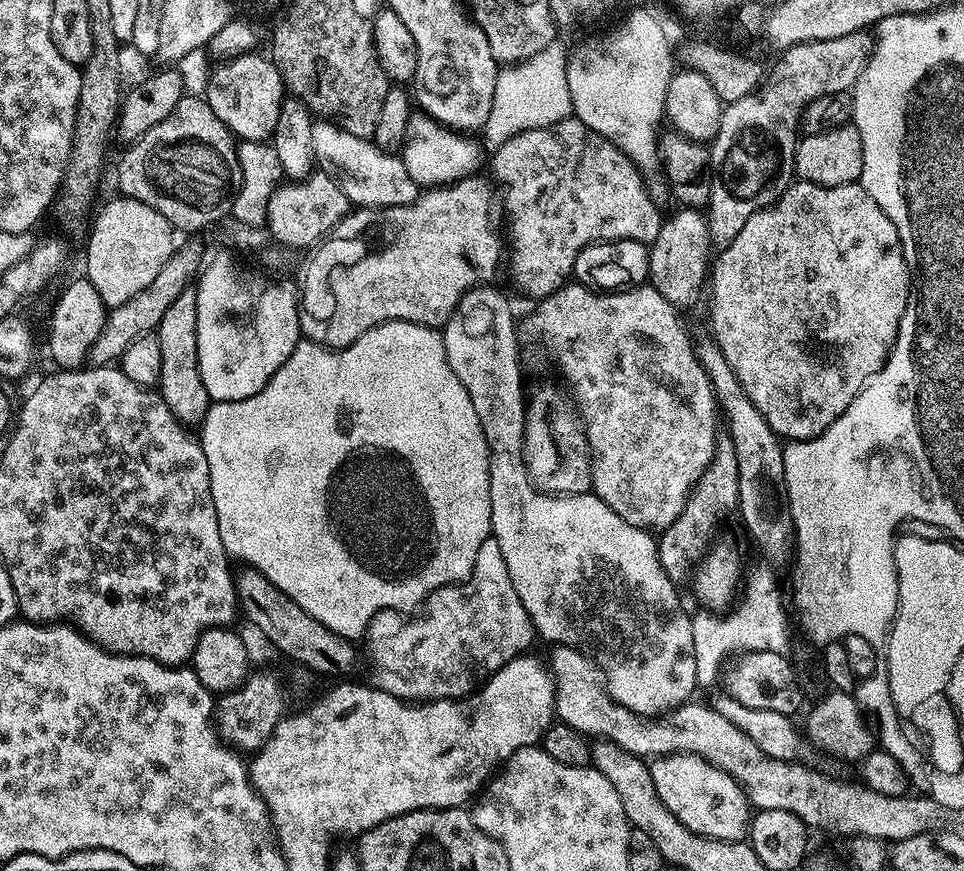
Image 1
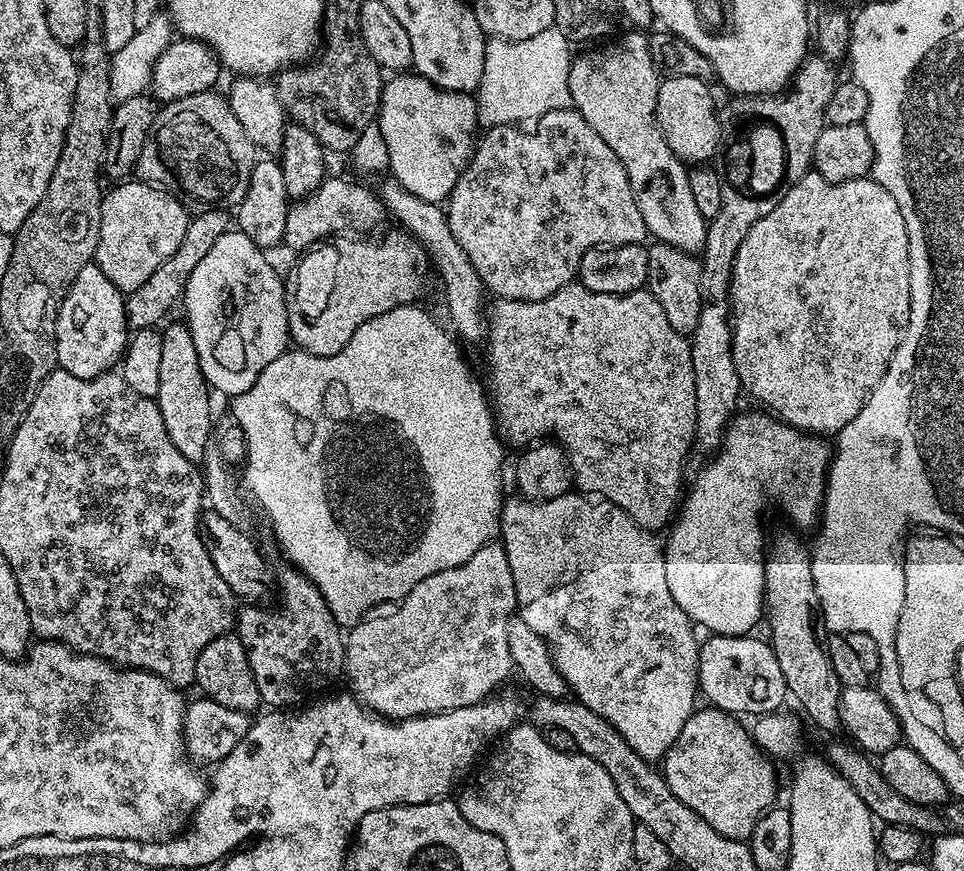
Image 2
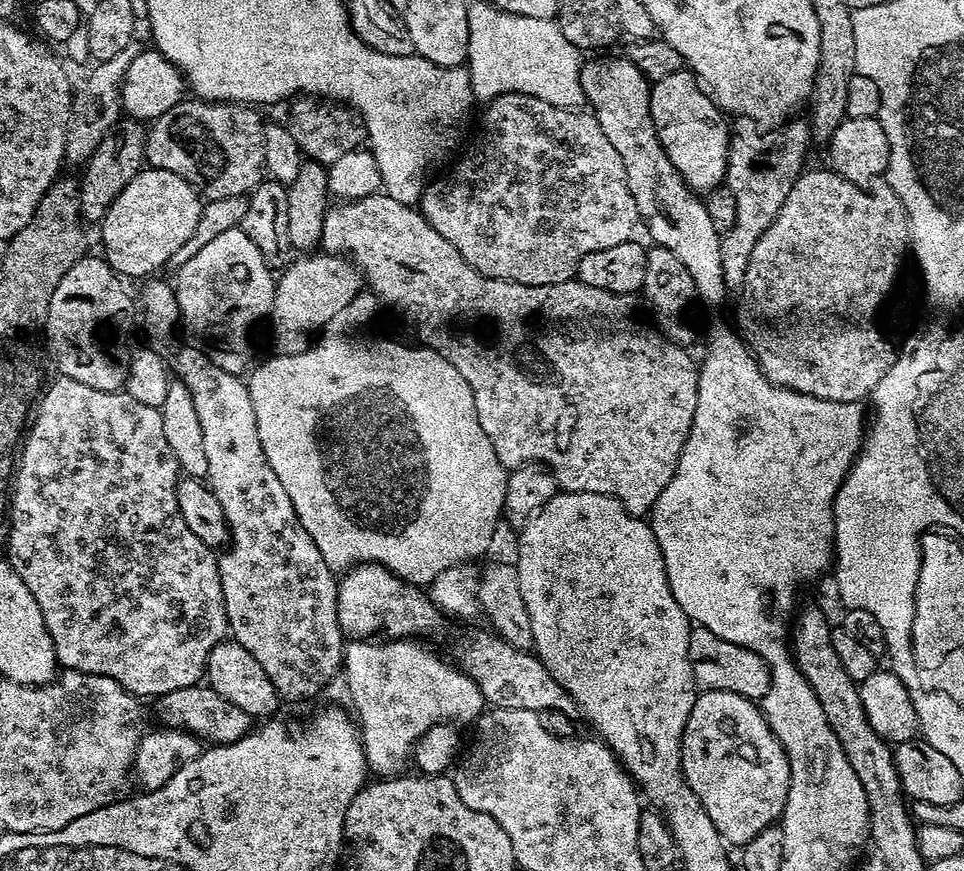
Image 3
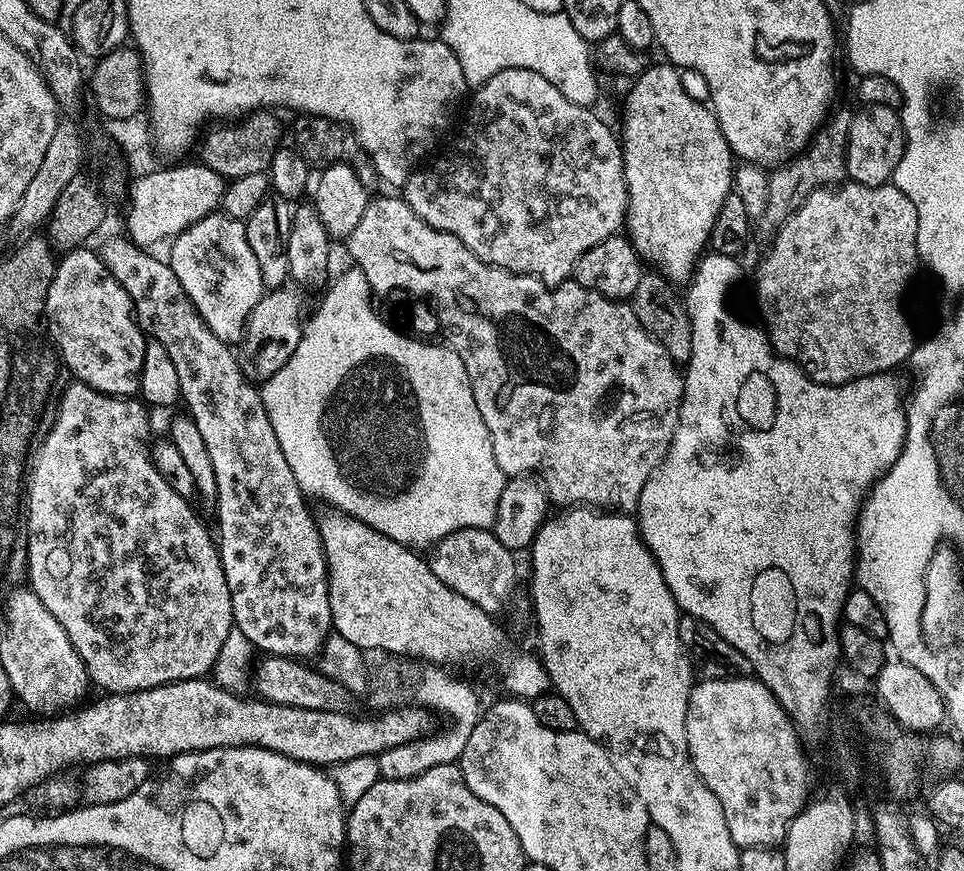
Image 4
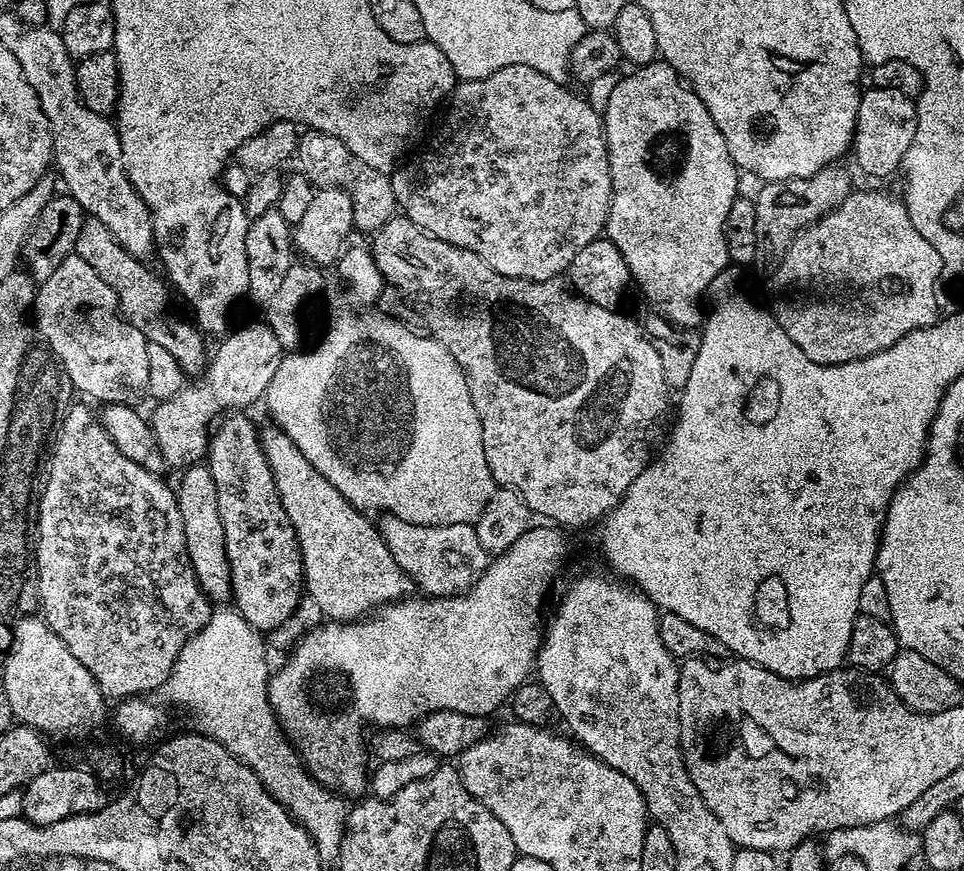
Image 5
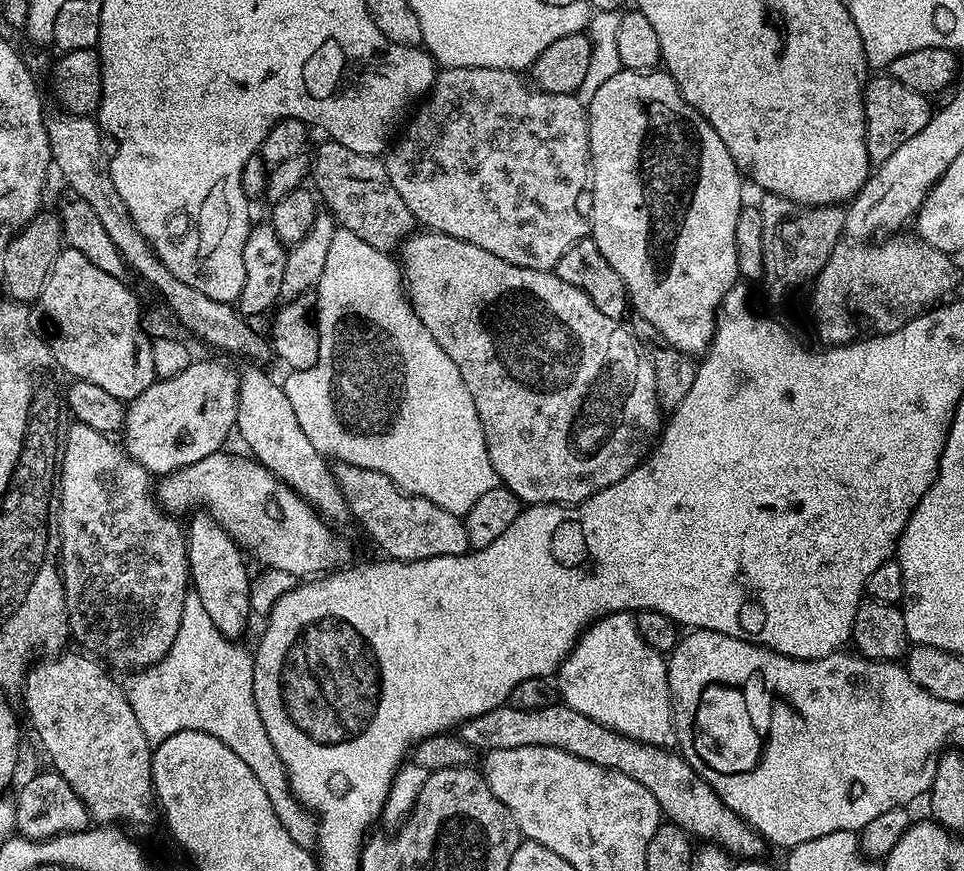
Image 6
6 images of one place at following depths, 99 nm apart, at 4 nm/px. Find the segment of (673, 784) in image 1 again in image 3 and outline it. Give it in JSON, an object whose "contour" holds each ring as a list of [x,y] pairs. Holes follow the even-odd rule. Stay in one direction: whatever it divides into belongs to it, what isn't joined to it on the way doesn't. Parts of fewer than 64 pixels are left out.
{"contour":[[[701,691],[686,722],[684,741],[680,747],[680,761],[688,785],[702,802],[706,814],[710,814],[710,822],[714,822],[718,834],[723,836],[729,845],[748,844],[750,838],[773,827],[783,817],[790,790],[790,762],[783,746],[770,730],[768,720],[757,701],[747,700],[737,692]]]}

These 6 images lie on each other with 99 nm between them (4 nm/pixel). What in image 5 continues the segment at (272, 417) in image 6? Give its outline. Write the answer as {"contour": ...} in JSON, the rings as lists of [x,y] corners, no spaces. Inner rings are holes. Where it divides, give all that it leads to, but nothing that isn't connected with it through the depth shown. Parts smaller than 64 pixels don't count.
{"contour":[[[271,427],[259,429],[260,445],[274,474],[282,510],[286,510],[286,518],[290,518],[300,543],[300,556],[304,559],[303,587],[307,595],[312,595],[313,602],[328,615],[325,617],[334,622],[359,620],[385,604],[407,597],[414,585],[402,566],[398,566],[398,562],[394,560],[394,554],[380,536],[379,527],[373,521],[371,524],[361,509],[356,508],[338,490],[334,490],[334,486],[330,486],[330,482],[314,468],[306,454],[302,454],[302,450],[285,434],[283,428]]]}

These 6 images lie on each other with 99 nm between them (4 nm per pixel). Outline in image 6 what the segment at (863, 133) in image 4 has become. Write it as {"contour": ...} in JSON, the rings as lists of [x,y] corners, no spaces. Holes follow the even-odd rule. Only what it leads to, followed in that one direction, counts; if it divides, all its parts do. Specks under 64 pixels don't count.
{"contour":[[[876,74],[864,85],[864,121],[866,122],[866,150],[869,161],[880,165],[902,146],[902,142],[910,142],[918,130],[926,126],[932,117],[934,108],[929,97],[921,92],[910,90],[910,86],[902,86],[894,77],[887,74]]]}

